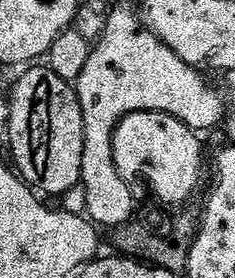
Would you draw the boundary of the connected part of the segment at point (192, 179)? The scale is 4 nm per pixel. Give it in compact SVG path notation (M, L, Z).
M135 112L120 123L114 134L114 162L118 166L118 174L122 174L129 186L149 184L153 194L162 203L180 206L191 201L188 199L192 191L200 184L200 171L204 168L204 152L200 149L200 140L201 137L178 118L167 116L164 112Z

